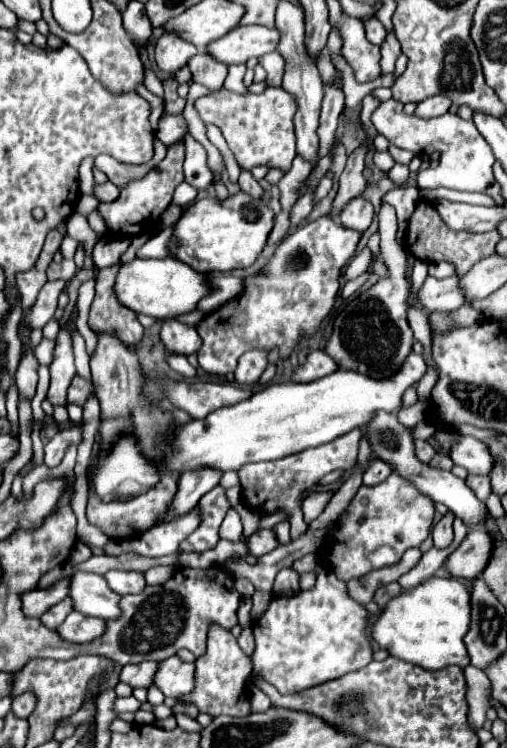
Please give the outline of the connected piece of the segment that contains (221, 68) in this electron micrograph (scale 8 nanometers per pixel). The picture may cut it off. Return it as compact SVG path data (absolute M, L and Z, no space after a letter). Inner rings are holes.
M205 50L197 52L187 62L187 66L193 74L193 82L207 86L211 92L217 92L223 86L223 80L227 76L227 66L223 62L211 58L211 54L207 54Z

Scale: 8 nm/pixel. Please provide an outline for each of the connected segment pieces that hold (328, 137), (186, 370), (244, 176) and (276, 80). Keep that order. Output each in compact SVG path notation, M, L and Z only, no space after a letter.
M325 86L325 98L323 98L323 108L321 108L321 118L319 118L319 140L321 140L321 148L319 154L327 156L333 142L335 142L335 130L339 126L339 118L343 114L345 108L345 96L339 88L335 86Z
M167 354L167 362L169 362L169 366L171 366L175 372L179 372L179 374L185 376L185 378L193 378L193 376L197 374L197 370L187 362L185 356L169 356L169 354Z
M241 170L239 184L241 184L241 190L247 192L247 194L251 194L253 198L261 198L263 196L263 188L259 186L259 182L253 178L253 174L249 170Z
M267 54L267 56L261 56L259 58L259 64L265 68L267 72L267 86L275 86L275 88L281 88L281 78L285 74L285 58L281 54Z

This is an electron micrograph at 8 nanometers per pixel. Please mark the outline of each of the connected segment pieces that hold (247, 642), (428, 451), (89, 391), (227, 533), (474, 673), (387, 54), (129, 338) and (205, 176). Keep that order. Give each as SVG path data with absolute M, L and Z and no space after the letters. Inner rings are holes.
M249 626L249 628L243 628L243 632L241 632L241 636L239 636L239 646L241 646L241 650L243 650L247 656L253 654L255 636L253 636L253 628L251 628L251 626Z
M415 440L415 456L427 464L435 456L435 450L425 440Z
M75 376L71 386L69 386L69 402L83 408L83 404L89 400L89 396L95 396L93 380L83 380L83 378Z
M229 508L223 524L221 524L221 538L229 542L239 542L241 540L241 518L235 508Z
M467 666L465 670L465 680L467 680L467 704L469 704L469 726L477 732L483 722L485 722L485 710L489 708L489 702L485 694L489 692L489 678L485 672Z
M389 34L385 44L381 46L381 76L391 74L395 70L395 60L399 54L401 54L399 42L397 42L395 34Z
M109 266L97 274L97 294L89 310L89 328L95 334L109 332L119 338L125 346L135 346L143 338L143 326L137 320L137 314L117 302L113 292L113 282L119 266Z
M185 132L183 136L183 144L185 144L185 164L183 164L185 182L195 186L197 190L203 190L213 180L213 174L207 168L205 148L189 132Z

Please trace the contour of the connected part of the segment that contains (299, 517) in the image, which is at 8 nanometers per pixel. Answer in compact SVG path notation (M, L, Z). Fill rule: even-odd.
M351 430L339 438L335 438L333 442L327 442L323 446L315 446L315 448L307 448L301 450L299 454L291 454L287 458L281 460L273 460L273 462L257 462L257 464L247 464L239 470L239 478L241 478L241 486L243 486L243 496L249 504L249 508L253 512L265 512L265 514L273 514L273 506L283 506L287 512L291 512L291 540L299 538L305 530L307 524L303 520L303 512L301 512L301 492L315 486L319 482L319 478L323 478L325 474L333 472L333 470L349 470L355 466L357 462L357 448L359 448L359 440L361 440L363 432Z

